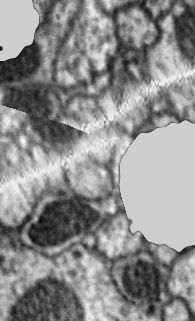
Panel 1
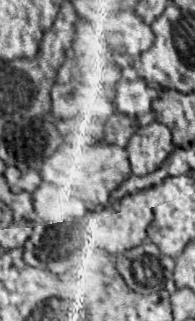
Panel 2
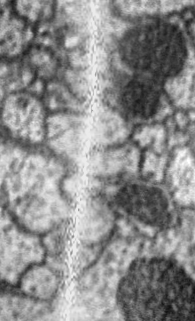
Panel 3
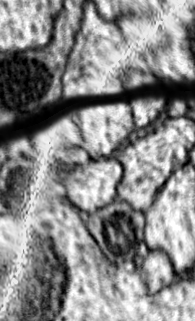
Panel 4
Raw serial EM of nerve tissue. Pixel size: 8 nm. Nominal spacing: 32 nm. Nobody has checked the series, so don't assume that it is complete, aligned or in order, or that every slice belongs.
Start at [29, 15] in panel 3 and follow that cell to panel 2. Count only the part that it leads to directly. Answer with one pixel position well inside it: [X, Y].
[130, 35]

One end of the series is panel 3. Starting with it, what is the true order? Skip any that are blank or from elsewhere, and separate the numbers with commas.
3, 4, 2, 1

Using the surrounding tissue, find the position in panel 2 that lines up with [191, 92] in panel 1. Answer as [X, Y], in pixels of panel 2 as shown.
[180, 101]

